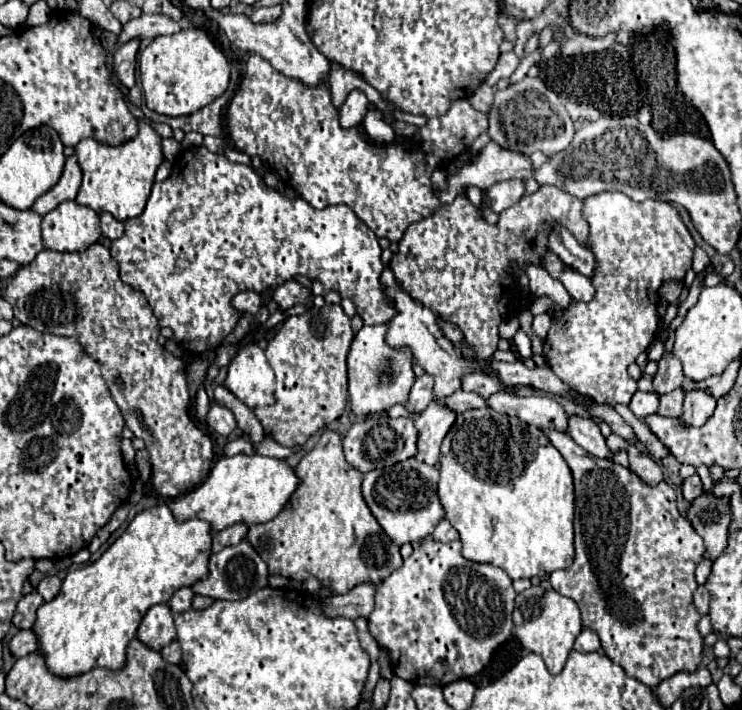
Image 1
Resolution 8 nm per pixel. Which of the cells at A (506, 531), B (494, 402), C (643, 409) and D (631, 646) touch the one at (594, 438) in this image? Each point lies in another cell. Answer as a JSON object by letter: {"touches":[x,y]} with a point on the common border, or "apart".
{"A":"apart","B":{"touches":[568,424]},"C":"apart","D":{"touches":[586,450]}}

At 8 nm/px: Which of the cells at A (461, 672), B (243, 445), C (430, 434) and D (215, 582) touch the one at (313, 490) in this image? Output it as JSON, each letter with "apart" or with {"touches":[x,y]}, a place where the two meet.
{"A":{"touches":[391,572]},"B":"apart","C":"apart","D":{"touches":[258,554]}}

